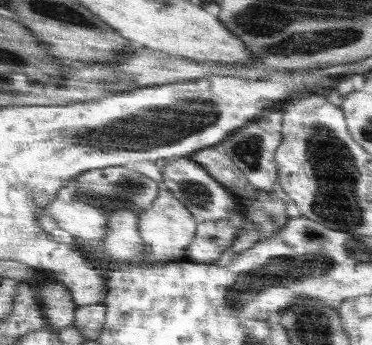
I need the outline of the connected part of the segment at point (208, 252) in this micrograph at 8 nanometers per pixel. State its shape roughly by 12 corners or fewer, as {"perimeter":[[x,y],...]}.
{"perimeter":[[230,219],[197,224],[189,262],[214,263],[241,232]]}

